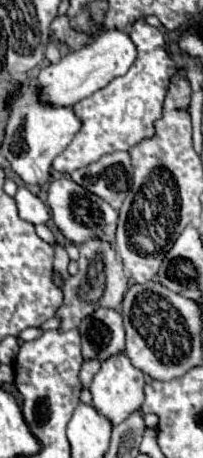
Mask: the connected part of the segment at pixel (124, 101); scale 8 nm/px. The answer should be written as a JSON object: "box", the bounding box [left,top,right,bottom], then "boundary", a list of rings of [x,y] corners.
{"box":[53,18,179,174],"boundary":[[[143,18],[133,22],[129,38],[137,48],[137,58],[129,72],[125,76],[113,78],[105,88],[99,88],[89,98],[73,106],[75,116],[81,120],[81,130],[75,134],[73,142],[53,160],[53,168],[57,172],[71,174],[77,168],[97,162],[105,154],[129,150],[141,140],[155,136],[155,122],[163,116],[163,102],[171,76],[175,76],[179,68],[165,52],[163,34],[149,26]]]}

